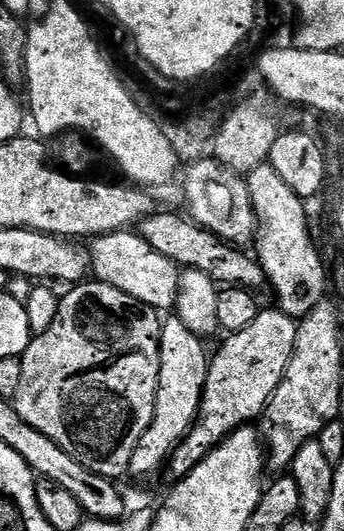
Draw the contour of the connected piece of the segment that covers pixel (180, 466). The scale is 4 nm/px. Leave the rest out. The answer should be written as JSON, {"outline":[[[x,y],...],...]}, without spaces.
{"outline":[[[271,306],[271,309],[260,311],[260,314],[257,318],[253,318],[253,322],[249,322],[249,326],[245,326],[245,330],[241,330],[240,332],[230,333],[226,337],[227,341],[224,342],[223,345],[220,346],[216,352],[213,352],[213,355],[210,357],[208,366],[207,366],[207,381],[205,382],[205,390],[203,391],[203,405],[199,407],[199,416],[195,419],[195,425],[191,427],[191,433],[182,440],[182,442],[175,447],[174,454],[171,455],[169,461],[169,472],[171,468],[171,476],[172,481],[178,482],[184,480],[187,475],[192,472],[194,468],[196,468],[199,463],[204,460],[213,451],[214,448],[218,448],[220,444],[223,443],[227,437],[232,436],[239,428],[246,428],[252,422],[251,420],[255,420],[264,415],[267,411],[267,403],[275,397],[275,391],[277,390],[277,386],[281,381],[283,381],[283,376],[287,373],[287,367],[289,366],[289,362],[291,361],[291,355],[293,354],[293,350],[295,349],[295,343],[297,342],[297,330],[299,329],[297,321],[295,321],[292,316],[286,316],[284,312],[280,312],[278,307]]]}

